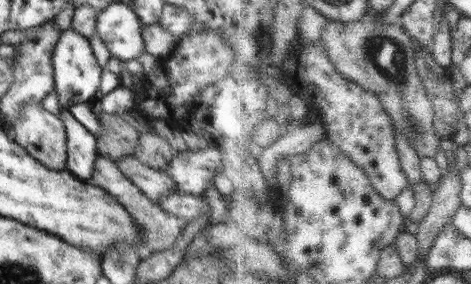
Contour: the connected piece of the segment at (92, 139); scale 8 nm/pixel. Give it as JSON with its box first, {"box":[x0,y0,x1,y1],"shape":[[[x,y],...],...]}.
{"box":[60,109,98,181],"shape":[[[62,109],[60,118],[66,127],[68,153],[66,170],[80,180],[89,181],[98,156],[96,147],[98,139],[69,112],[69,109]]]}

